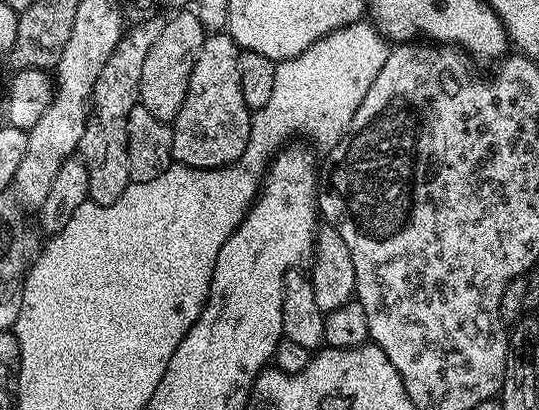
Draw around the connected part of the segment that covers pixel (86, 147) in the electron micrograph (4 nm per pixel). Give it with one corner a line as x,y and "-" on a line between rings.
142,20
135,28
127,27
122,33
120,42
116,42
116,50
112,50
112,58
104,62
104,70
100,70
100,78
96,78
94,93
90,95
88,115
84,138
80,138
78,152
90,169
89,199
95,204
111,204
124,194
124,190
132,183
128,166
128,114
139,103
138,87
140,74
144,70
144,58
148,58
148,50
152,50
152,42
160,38
163,21

